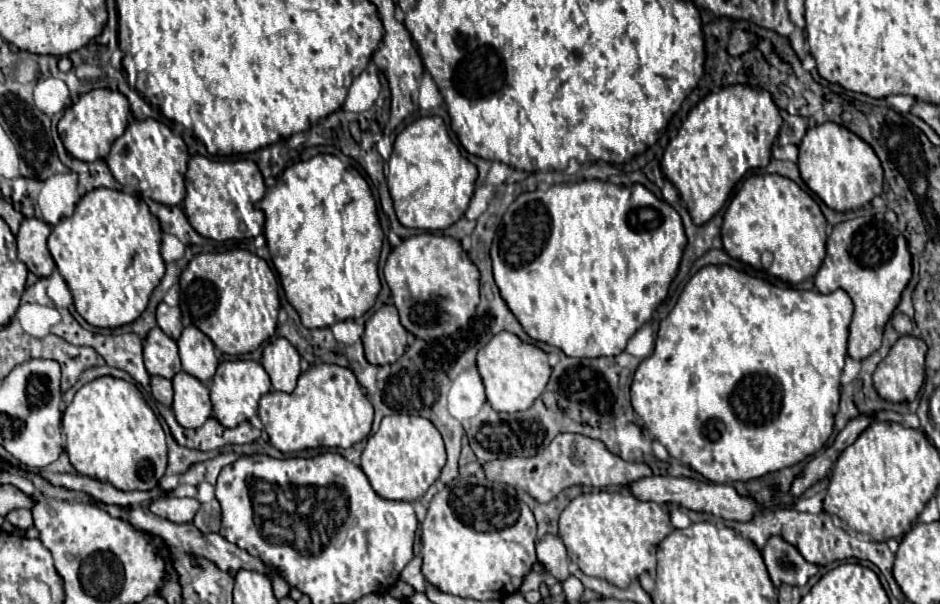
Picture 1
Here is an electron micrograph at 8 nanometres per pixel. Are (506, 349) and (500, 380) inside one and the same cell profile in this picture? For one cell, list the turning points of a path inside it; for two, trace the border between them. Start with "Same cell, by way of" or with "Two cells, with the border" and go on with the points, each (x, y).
Same cell, by way of (510, 365)

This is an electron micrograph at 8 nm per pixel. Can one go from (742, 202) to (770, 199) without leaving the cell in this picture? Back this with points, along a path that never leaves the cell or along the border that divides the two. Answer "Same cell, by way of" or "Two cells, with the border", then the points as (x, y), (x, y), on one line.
Same cell, by way of (745, 196), (752, 190), (756, 196)

